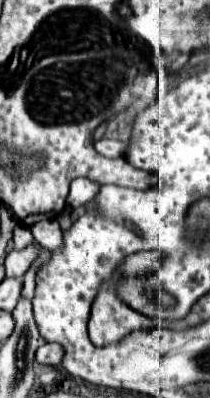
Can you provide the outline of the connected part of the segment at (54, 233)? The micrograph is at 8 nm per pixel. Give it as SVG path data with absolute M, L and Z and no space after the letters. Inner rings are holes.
M42 220L42 224L34 224L34 228L30 230L34 240L44 248L48 248L50 252L62 246L62 230L56 220Z

